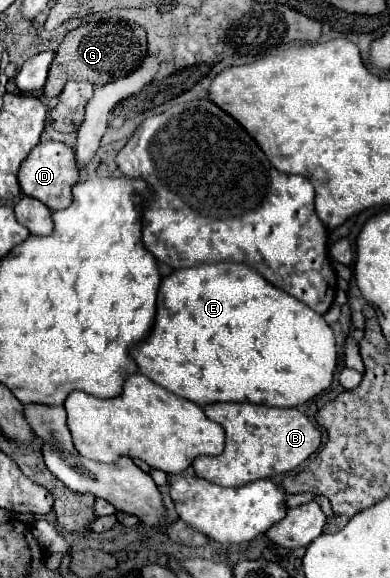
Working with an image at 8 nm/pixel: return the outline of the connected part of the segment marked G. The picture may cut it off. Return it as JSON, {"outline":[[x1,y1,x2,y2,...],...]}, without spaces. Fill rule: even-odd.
{"outline":[[109,18,105,22,81,24,79,28,71,30,59,44,55,60,49,68,49,78,43,86,45,96,59,96,59,92,69,80,85,80,95,86,103,86,119,76,131,74,143,62,145,56,147,56,147,38,141,26,117,18]]}

